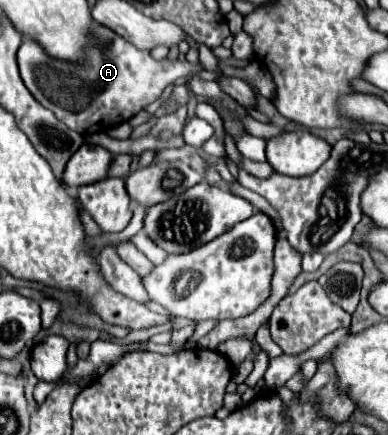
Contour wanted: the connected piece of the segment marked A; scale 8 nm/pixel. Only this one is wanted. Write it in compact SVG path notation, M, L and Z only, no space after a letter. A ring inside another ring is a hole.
M94 24L90 26L82 52L82 62L64 62L48 56L36 40L24 38L16 56L22 82L30 94L78 134L112 130L158 100L168 84L174 84L178 78L190 76L192 72L204 70L200 62L190 64L180 58L156 60L148 50L140 50L130 42L124 42L124 38L116 32L100 24L96 24L96 32Z

